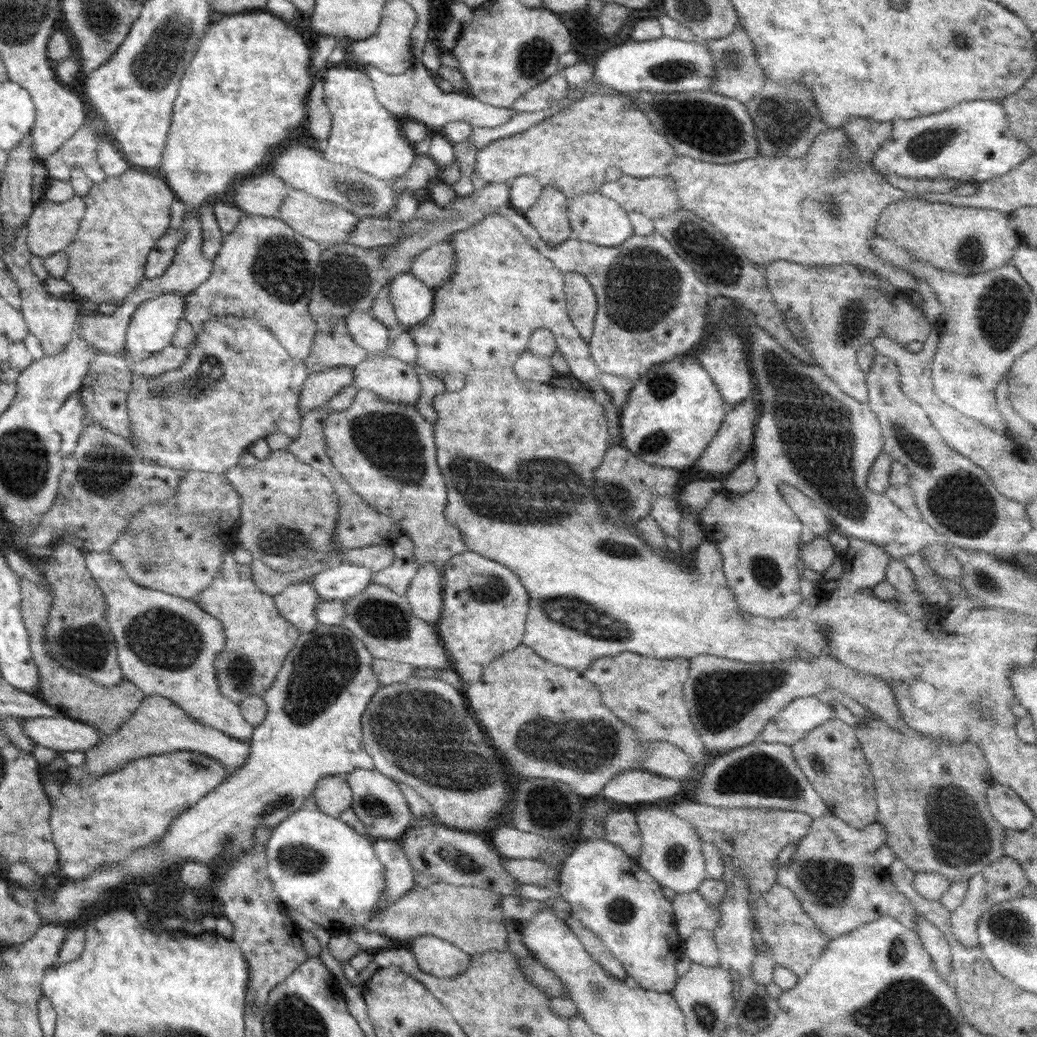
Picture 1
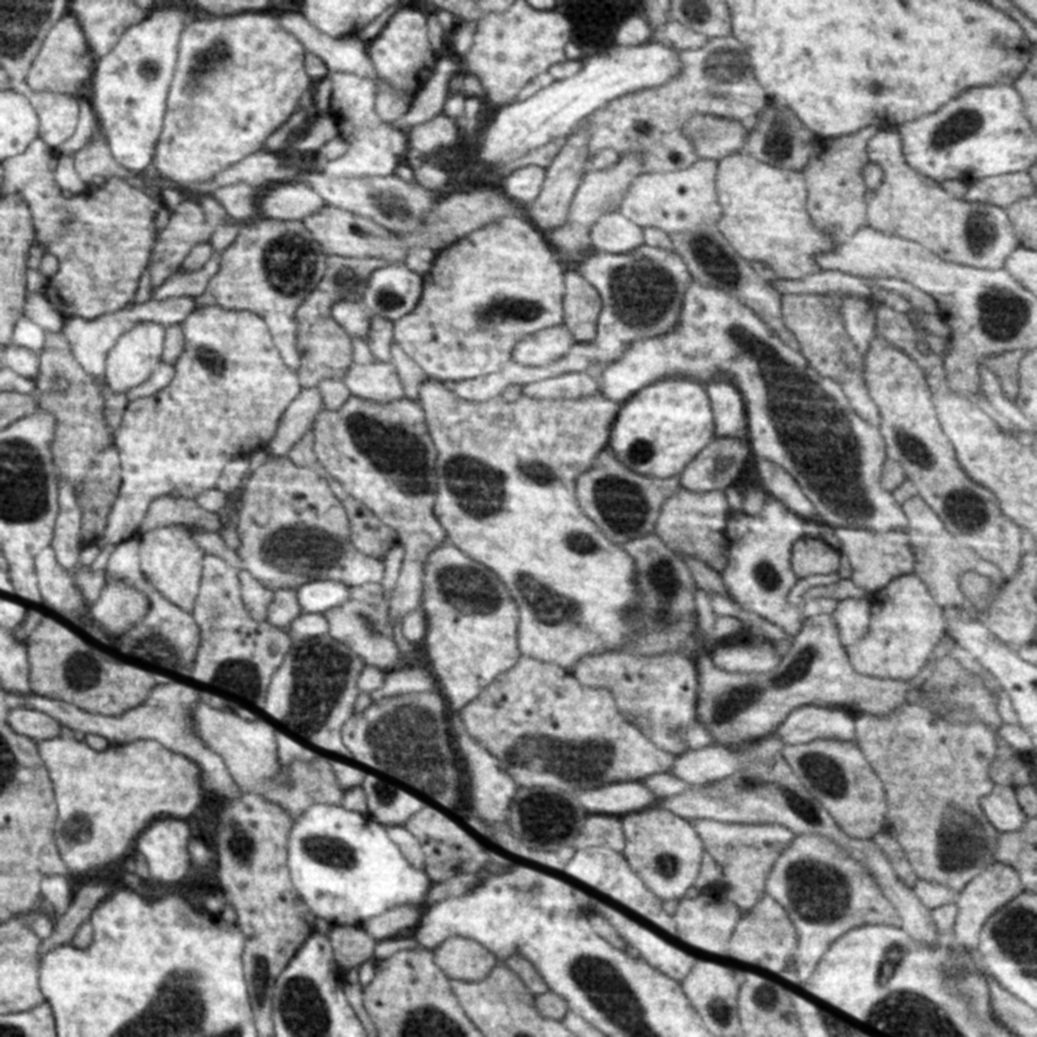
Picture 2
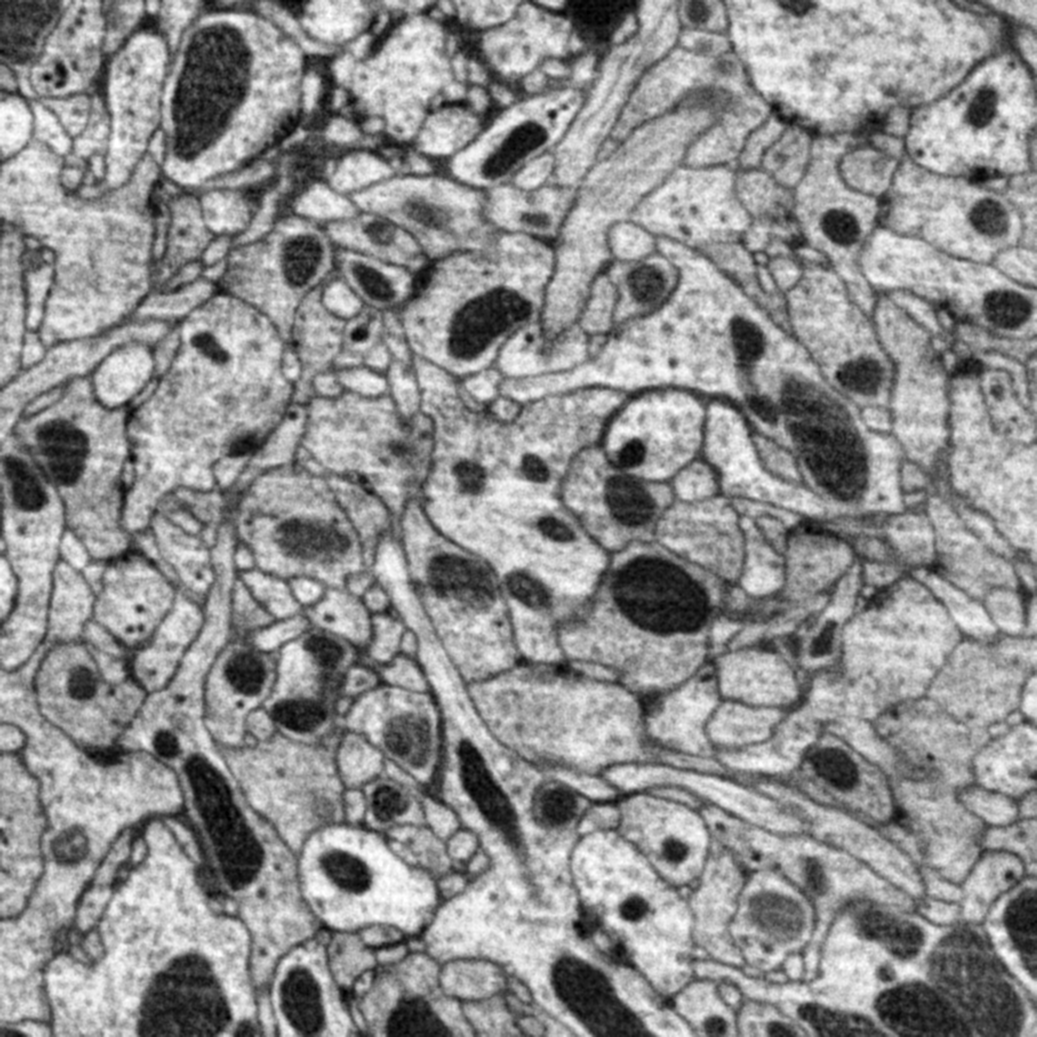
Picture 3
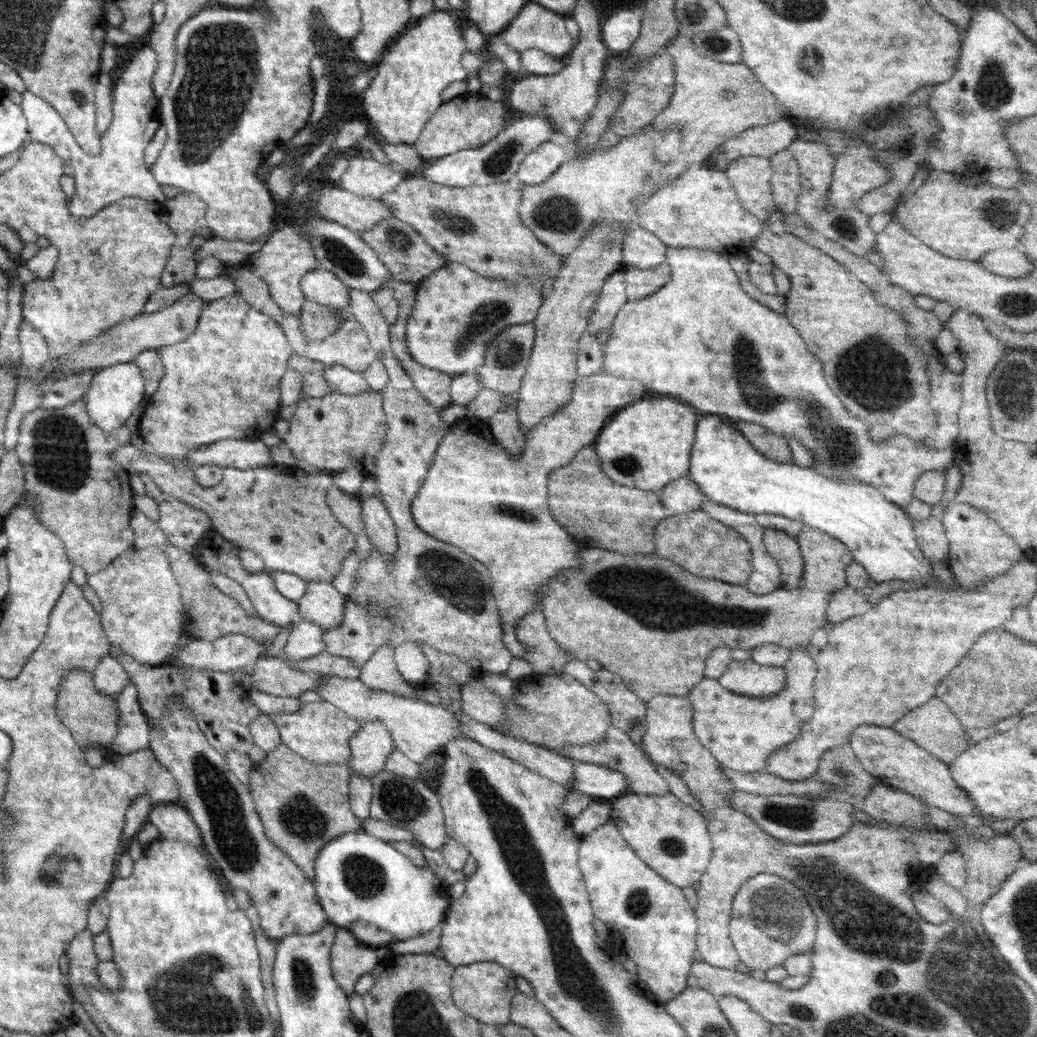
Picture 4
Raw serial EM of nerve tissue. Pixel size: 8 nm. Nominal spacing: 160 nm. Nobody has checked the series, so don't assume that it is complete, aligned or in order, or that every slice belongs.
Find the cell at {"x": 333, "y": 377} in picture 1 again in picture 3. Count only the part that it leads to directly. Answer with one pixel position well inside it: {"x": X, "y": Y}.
{"x": 252, "y": 865}

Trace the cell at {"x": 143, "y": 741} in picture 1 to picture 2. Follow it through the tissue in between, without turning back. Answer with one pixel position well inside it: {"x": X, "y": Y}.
{"x": 251, "y": 748}

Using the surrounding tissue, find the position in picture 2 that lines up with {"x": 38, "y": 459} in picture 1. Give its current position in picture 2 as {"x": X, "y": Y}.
{"x": 34, "y": 468}

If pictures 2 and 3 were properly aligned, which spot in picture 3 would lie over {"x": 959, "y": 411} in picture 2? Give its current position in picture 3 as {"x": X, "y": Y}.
{"x": 960, "y": 409}

